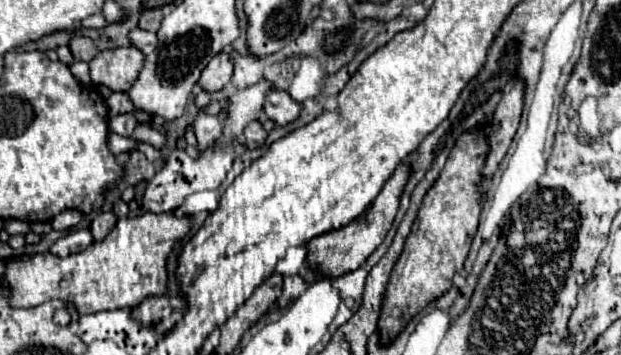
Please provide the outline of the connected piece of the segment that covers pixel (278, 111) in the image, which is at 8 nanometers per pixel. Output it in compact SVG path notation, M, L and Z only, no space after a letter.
M273 90L265 100L265 114L277 122L277 126L287 126L301 114L301 104L295 102L285 90Z

